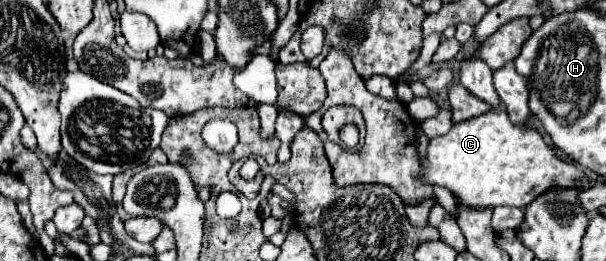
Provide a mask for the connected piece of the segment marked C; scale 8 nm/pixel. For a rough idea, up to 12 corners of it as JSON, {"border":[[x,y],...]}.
{"border":[[505,110],[429,140],[419,180],[465,208],[579,186]]}

